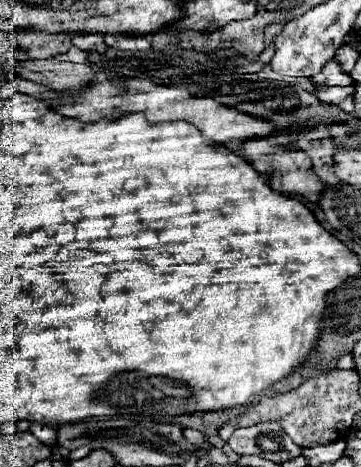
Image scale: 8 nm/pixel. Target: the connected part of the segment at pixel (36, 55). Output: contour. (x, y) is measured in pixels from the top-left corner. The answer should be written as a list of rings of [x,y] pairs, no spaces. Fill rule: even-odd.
[[[20,31],[16,41],[28,53],[30,59],[48,59],[66,53],[72,47],[72,37],[66,33],[44,33],[44,31]]]

